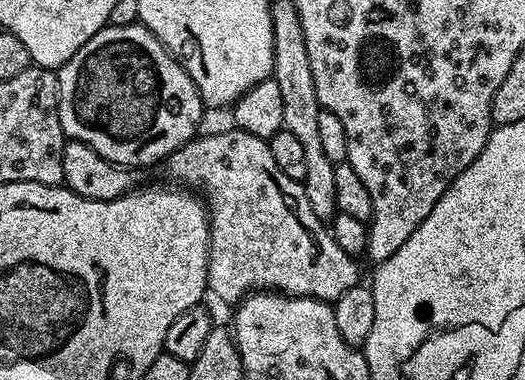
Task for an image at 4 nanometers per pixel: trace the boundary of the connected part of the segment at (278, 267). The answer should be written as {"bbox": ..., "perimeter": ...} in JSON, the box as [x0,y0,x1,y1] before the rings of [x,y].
{"bbox":[165,129,360,304],"perimeter":[[[230,129],[220,134],[200,133],[165,159],[168,172],[179,181],[176,183],[198,188],[205,199],[211,219],[208,291],[230,304],[256,292],[278,292],[333,304],[341,292],[360,285],[358,261],[337,248],[330,229],[309,208],[303,184],[289,180],[277,168],[264,139]]]}

